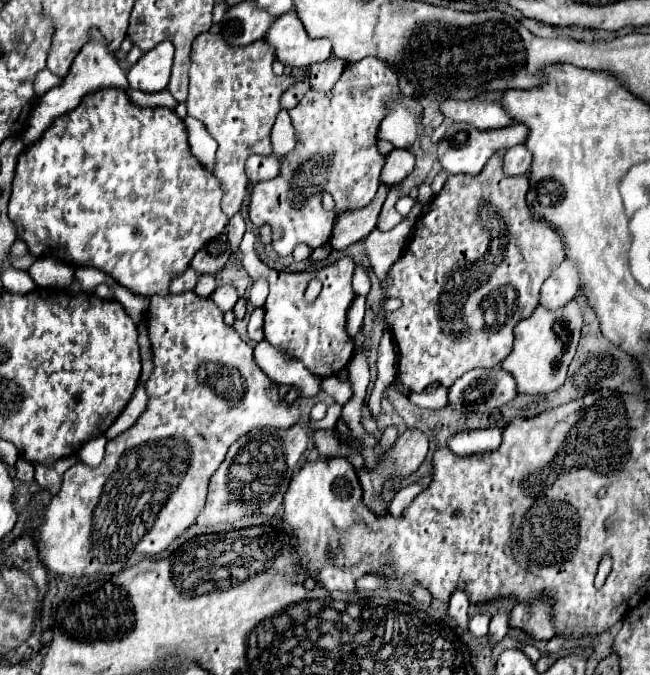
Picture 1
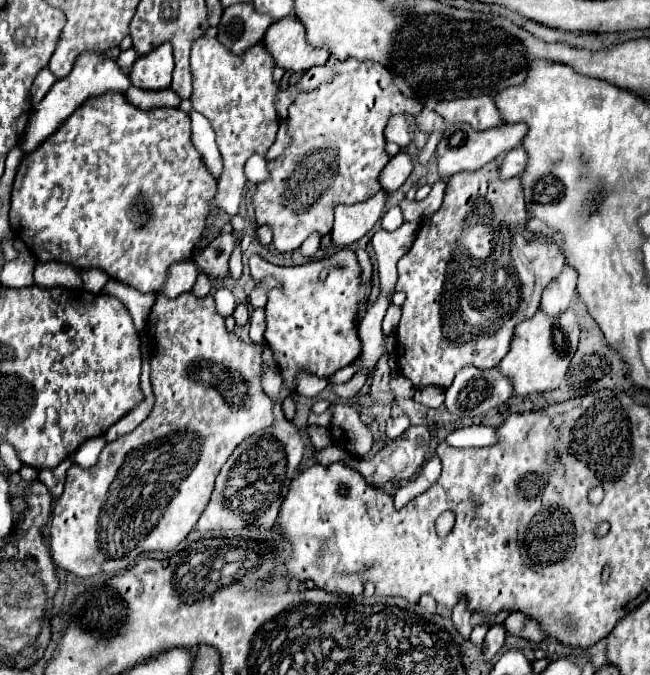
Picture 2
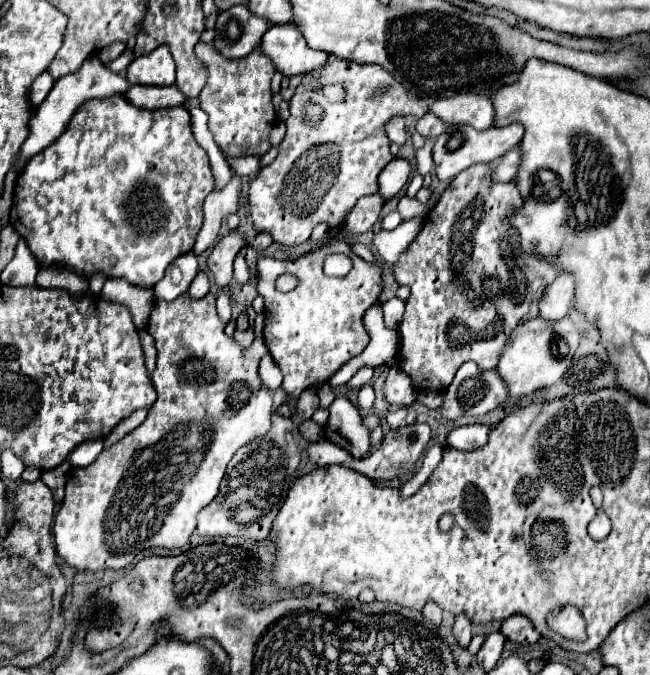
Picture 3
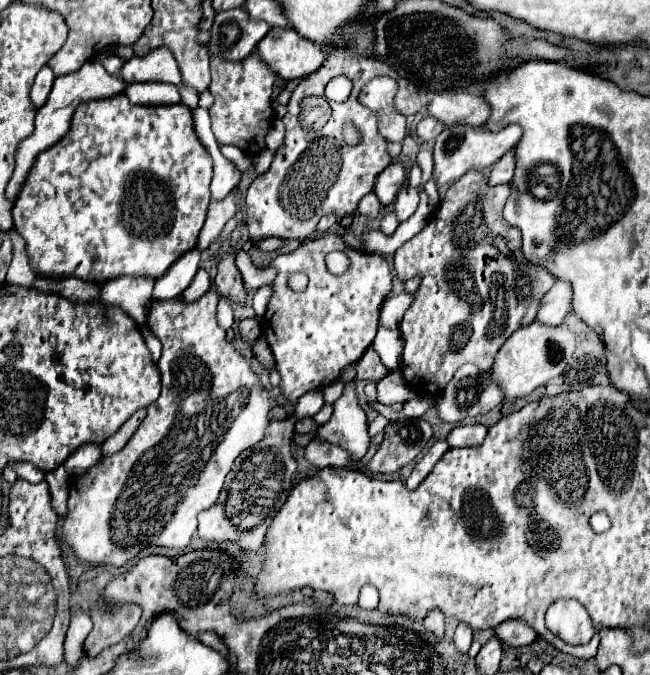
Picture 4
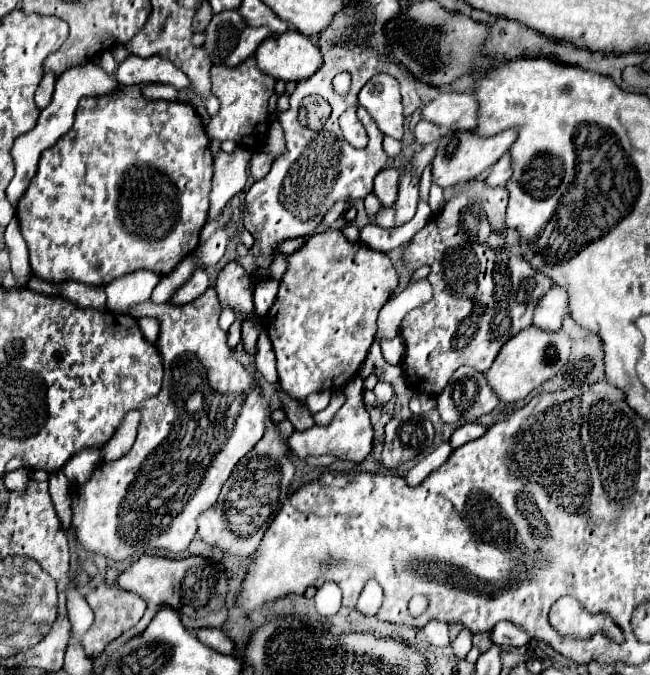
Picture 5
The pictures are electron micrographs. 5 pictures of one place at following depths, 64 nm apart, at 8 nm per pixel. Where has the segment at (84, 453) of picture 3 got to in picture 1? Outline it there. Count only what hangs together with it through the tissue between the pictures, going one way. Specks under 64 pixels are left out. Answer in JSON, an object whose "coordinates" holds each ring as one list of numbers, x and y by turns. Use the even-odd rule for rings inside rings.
{"coordinates":[[98,436,88,440,88,444,84,444,84,448,76,454,78,460,82,460,88,466,98,466,100,460,104,458,104,446,106,446,106,438]]}

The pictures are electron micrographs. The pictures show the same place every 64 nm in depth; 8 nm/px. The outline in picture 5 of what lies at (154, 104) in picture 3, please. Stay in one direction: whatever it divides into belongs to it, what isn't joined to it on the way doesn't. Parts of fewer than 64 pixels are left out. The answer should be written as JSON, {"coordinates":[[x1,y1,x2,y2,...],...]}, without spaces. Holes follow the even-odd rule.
{"coordinates":[[166,84,140,86,140,94,146,100,168,100,168,102,176,102,178,100,178,90,174,90,172,86,166,86]]}

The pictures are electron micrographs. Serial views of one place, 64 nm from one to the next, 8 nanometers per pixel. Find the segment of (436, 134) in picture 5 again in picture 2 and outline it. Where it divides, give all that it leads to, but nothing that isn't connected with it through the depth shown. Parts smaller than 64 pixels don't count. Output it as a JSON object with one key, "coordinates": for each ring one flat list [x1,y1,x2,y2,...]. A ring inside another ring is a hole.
{"coordinates":[[424,108,420,114,418,114,418,118,416,118,416,124,418,124,418,130,422,130,422,132,434,132,434,130,440,130,442,126,444,126,444,118,436,112,436,110,432,110,432,108]]}

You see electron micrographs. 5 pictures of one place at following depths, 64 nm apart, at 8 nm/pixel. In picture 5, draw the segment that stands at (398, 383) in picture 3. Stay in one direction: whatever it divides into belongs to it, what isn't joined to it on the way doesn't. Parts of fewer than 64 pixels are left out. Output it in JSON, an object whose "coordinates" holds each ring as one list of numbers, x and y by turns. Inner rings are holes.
{"coordinates":[[378,382,376,388,374,388,374,394,376,394,376,398,378,398,380,404,386,404,386,402,390,402,396,396,394,386,390,382]]}

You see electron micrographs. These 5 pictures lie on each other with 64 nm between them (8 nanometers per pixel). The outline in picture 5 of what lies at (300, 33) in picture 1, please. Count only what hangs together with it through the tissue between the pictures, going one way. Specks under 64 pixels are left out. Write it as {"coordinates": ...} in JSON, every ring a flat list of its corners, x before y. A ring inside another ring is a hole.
{"coordinates":[[286,30,282,34,270,34,264,44,260,44,260,48,256,50,256,62,262,72,268,72,276,80,300,82,304,78,310,78,322,66,322,54,320,46,312,38,300,36,300,32,296,30]]}

